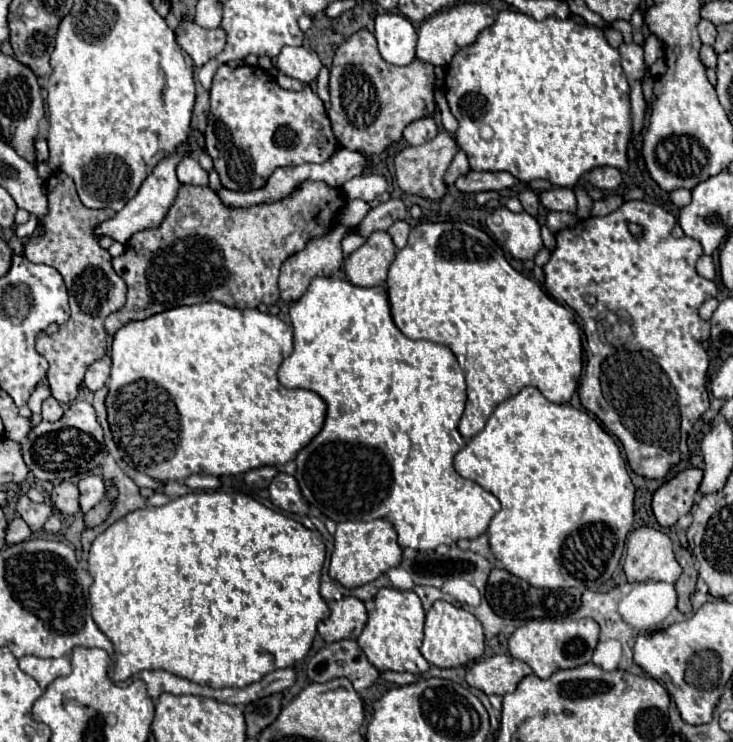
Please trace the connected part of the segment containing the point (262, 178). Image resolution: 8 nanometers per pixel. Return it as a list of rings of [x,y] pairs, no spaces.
[[[228,64],[220,66],[216,76],[214,76],[214,82],[212,82],[212,90],[210,90],[210,116],[208,116],[208,126],[206,126],[206,152],[214,158],[214,170],[220,174],[220,180],[222,180],[222,186],[228,188],[228,190],[258,190],[266,184],[266,178],[280,166],[296,166],[296,164],[306,164],[306,162],[326,162],[326,158],[330,158],[338,148],[338,140],[334,138],[332,134],[332,128],[330,128],[330,122],[328,122],[328,116],[326,116],[326,110],[324,110],[324,104],[322,100],[318,98],[318,94],[306,86],[306,90],[302,92],[288,92],[288,90],[282,90],[276,80],[266,74],[264,70],[260,68],[250,68],[250,66],[238,66],[238,68],[230,68]]]

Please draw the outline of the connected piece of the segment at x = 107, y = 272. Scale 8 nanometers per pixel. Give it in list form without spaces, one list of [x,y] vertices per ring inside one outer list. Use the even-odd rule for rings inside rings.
[[[54,172],[48,180],[46,180],[46,196],[48,196],[48,214],[38,222],[38,228],[34,230],[32,236],[28,236],[26,244],[24,244],[24,256],[34,262],[34,264],[50,264],[54,266],[66,282],[68,294],[70,294],[70,320],[66,324],[62,324],[58,328],[58,332],[54,332],[52,336],[40,336],[36,342],[36,350],[48,360],[50,368],[48,368],[48,384],[52,388],[52,396],[60,402],[60,404],[70,404],[76,400],[78,390],[82,386],[84,380],[84,372],[86,368],[96,362],[98,358],[102,358],[108,350],[106,344],[106,330],[104,330],[104,320],[108,314],[118,312],[124,302],[126,302],[126,282],[114,272],[112,268],[112,256],[108,254],[108,250],[100,248],[100,236],[94,234],[94,228],[102,222],[112,218],[112,210],[90,210],[86,206],[82,206],[74,182],[64,174],[64,172]]]

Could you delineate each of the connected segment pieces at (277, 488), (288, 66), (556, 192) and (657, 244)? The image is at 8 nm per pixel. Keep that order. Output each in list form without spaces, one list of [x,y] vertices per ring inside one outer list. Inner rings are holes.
[[[278,472],[268,488],[270,492],[270,500],[274,506],[278,506],[280,510],[292,512],[292,514],[300,514],[304,516],[308,512],[308,504],[298,488],[298,482],[294,476]]]
[[[284,46],[276,58],[276,66],[282,74],[296,78],[304,84],[314,82],[322,68],[318,54],[302,46]]]
[[[552,188],[540,194],[544,208],[554,212],[576,212],[576,196],[572,188]]]
[[[624,202],[622,208],[618,208],[616,212],[608,214],[608,216],[598,216],[598,218],[586,218],[582,222],[578,222],[574,228],[562,230],[556,234],[556,250],[552,252],[550,262],[544,266],[544,274],[546,274],[546,290],[554,300],[566,302],[584,322],[584,334],[588,340],[588,352],[586,352],[586,372],[580,380],[580,402],[582,406],[596,414],[602,424],[608,428],[608,432],[612,432],[624,446],[628,464],[632,468],[634,474],[644,476],[648,480],[662,480],[672,466],[676,466],[682,458],[688,456],[688,432],[692,430],[692,426],[696,424],[696,420],[700,420],[700,416],[708,410],[710,402],[708,402],[708,392],[706,392],[706,374],[708,374],[708,366],[710,366],[710,358],[702,346],[704,340],[710,338],[710,324],[706,320],[702,320],[698,316],[698,308],[704,300],[716,296],[716,284],[698,276],[696,272],[696,260],[702,256],[702,246],[698,240],[694,238],[674,238],[670,234],[670,230],[674,228],[674,216],[670,212],[666,212],[664,208],[656,206],[656,204],[648,204],[648,202]],[[628,222],[634,222],[638,226],[642,226],[642,238],[634,238],[628,230]]]

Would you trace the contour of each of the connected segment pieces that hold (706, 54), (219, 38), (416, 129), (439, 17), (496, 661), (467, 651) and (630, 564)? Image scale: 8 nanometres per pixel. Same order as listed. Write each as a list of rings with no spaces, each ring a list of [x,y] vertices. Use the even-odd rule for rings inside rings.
[[[702,46],[700,48],[700,60],[702,60],[702,64],[706,66],[706,68],[716,68],[716,52],[714,52],[714,48],[712,46]]]
[[[182,18],[176,26],[178,46],[192,58],[196,68],[202,68],[210,58],[222,52],[226,46],[226,36],[222,28],[206,30],[190,18]]]
[[[420,118],[404,128],[404,138],[408,140],[410,146],[418,146],[418,144],[424,144],[430,138],[434,138],[436,132],[438,132],[438,128],[436,128],[434,118]]]
[[[464,2],[464,4],[452,6],[448,10],[442,10],[442,12],[430,16],[428,20],[424,20],[424,24],[420,26],[416,56],[418,56],[418,60],[434,64],[434,66],[448,66],[452,56],[458,50],[462,50],[464,46],[474,42],[476,36],[492,24],[494,24],[494,14],[482,2]]]
[[[496,654],[492,658],[476,662],[468,670],[466,682],[488,696],[490,694],[502,696],[506,692],[514,692],[518,682],[528,674],[532,674],[532,668],[526,662],[516,660],[510,654]]]
[[[438,600],[426,614],[424,642],[420,646],[420,652],[432,666],[438,668],[454,668],[454,666],[464,666],[468,662],[474,662],[484,652],[482,624],[468,610],[454,606],[446,600]]]
[[[642,526],[626,540],[624,572],[630,584],[644,580],[676,582],[682,566],[674,558],[674,546],[668,534]]]

